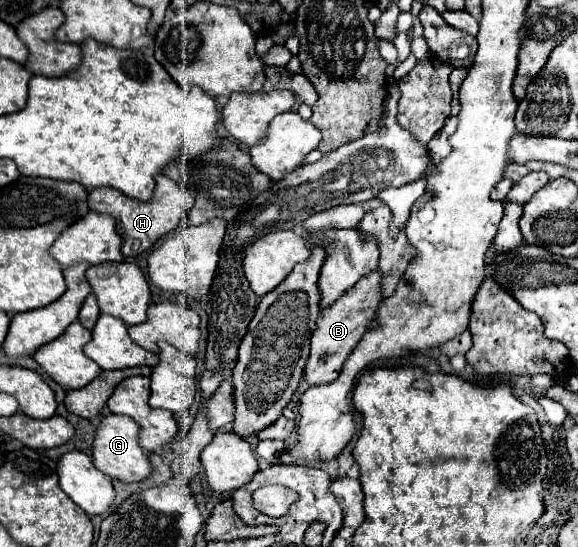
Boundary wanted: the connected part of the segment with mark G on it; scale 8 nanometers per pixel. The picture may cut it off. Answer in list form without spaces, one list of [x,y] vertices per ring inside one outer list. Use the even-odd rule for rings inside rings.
[[[107,415],[101,419],[97,437],[93,443],[93,463],[99,471],[123,483],[137,483],[147,479],[153,473],[149,455],[139,445],[139,425],[133,423],[133,419],[123,415]]]

